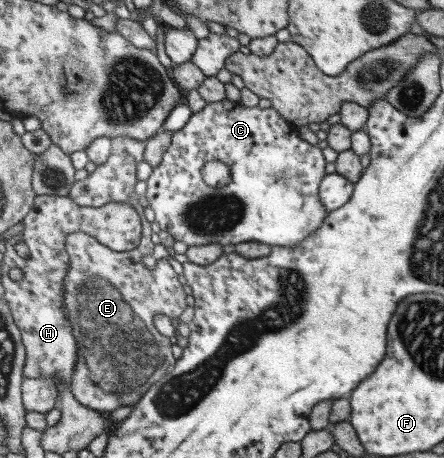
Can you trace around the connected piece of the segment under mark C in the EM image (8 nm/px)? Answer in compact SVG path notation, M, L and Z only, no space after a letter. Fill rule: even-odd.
M225 98L218 102L206 103L205 107L200 111L191 114L189 121L179 130L173 132L171 146L165 151L159 165L153 169L148 177L147 190L144 195L149 201L149 207L155 213L155 221L163 231L167 231L171 237L177 241L183 241L188 246L191 245L207 245L208 243L217 243L224 245L237 245L239 243L253 241L267 244L270 246L281 245L281 247L291 247L300 241L303 237L307 237L313 233L326 219L329 211L324 209L319 199L320 181L325 177L325 158L322 150L317 146L309 145L309 143L300 139L298 128L290 124L273 106L261 109L258 106L246 107L240 102L229 101ZM208 161L221 161L229 167L231 181L223 187L211 187L205 183L202 178L202 169Z

